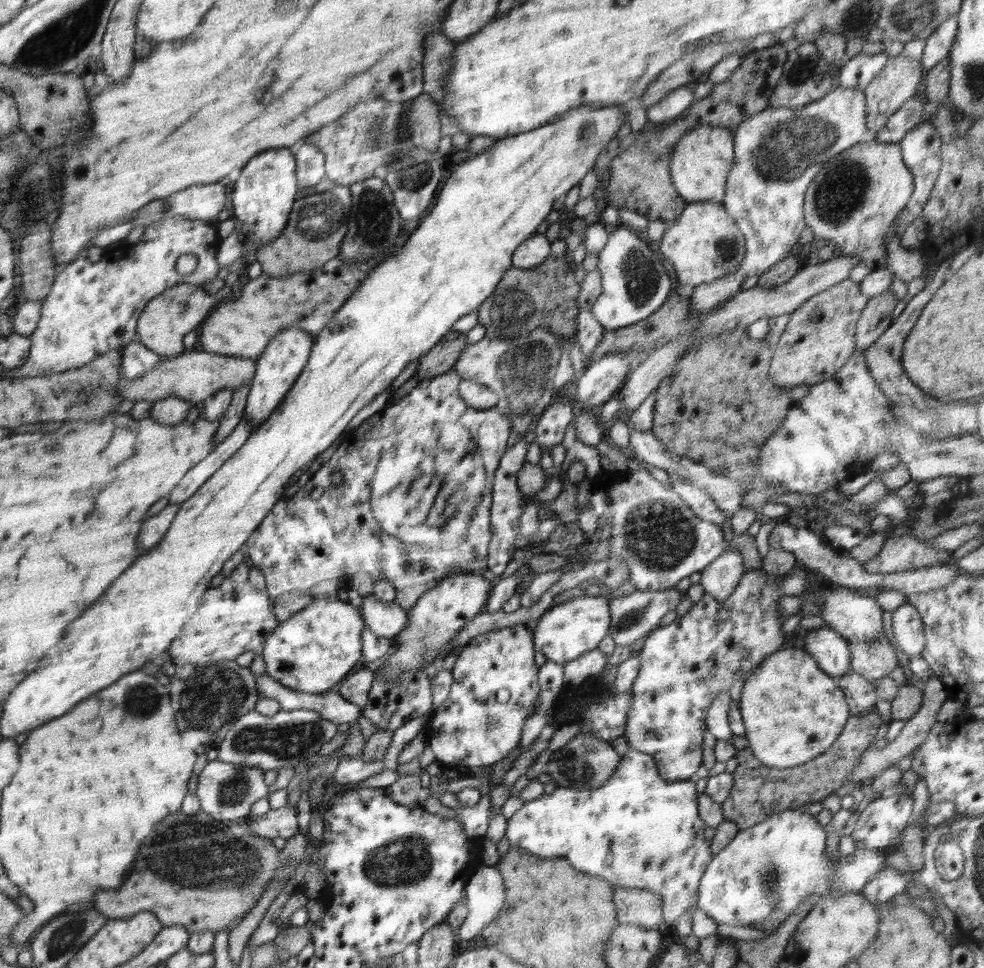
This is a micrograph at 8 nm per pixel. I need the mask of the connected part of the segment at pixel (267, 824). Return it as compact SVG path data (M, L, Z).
M288 803L278 809L270 809L262 816L249 815L245 818L250 823L250 829L264 838L285 838L289 839L298 831L298 806L290 807Z

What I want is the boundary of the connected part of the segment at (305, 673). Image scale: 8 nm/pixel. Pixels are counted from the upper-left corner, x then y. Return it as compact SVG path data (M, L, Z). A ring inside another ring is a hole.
M338 597L314 599L306 608L281 622L264 639L262 658L266 664L265 672L286 688L304 693L324 693L359 667L362 658L362 627L361 612L354 605Z

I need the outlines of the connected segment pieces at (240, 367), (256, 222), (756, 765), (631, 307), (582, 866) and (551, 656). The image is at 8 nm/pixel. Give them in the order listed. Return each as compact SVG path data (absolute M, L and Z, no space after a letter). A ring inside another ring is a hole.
M204 350L191 351L178 354L178 356L161 356L160 364L156 364L150 372L146 372L140 378L128 380L124 374L116 389L124 399L133 402L165 399L166 397L178 397L194 404L214 396L214 392L222 388L230 388L232 391L251 382L256 371L256 359L247 359L239 356L221 355Z
M290 147L268 149L253 156L241 169L238 180L231 185L229 207L232 217L242 220L238 227L242 235L248 236L256 250L274 242L286 228L289 214L297 199L296 158Z
M873 707L870 712L850 716L842 733L826 752L806 764L792 768L779 769L766 766L757 760L750 747L736 750L733 757L738 760L738 766L732 773L734 784L726 800L721 804L725 820L734 822L740 831L746 830L766 820L770 815L788 809L800 809L830 796L846 783L852 770L858 766L862 752L875 741L875 735L882 723L876 707Z
M620 224L609 229L608 242L597 256L598 264L595 269L600 272L601 293L591 311L606 330L629 327L647 319L669 297L672 282L655 246L628 226Z
M632 746L629 747L628 752L622 755L622 759L620 759L620 763L618 763L614 774L610 776L604 784L598 786L598 788L582 790L570 787L557 787L552 794L544 793L534 800L525 802L522 808L518 808L516 813L508 819L505 837L510 846L526 848L526 851L542 856L542 858L560 858L560 856L562 856L562 858L568 860L576 870L586 872L586 874L592 874L592 876L602 876L604 880L608 880L608 883L614 887L640 888L640 890L656 892L656 894L662 896L663 928L667 931L672 931L674 925L678 922L678 918L680 918L684 912L688 912L690 908L694 911L697 909L696 900L698 900L700 878L702 878L702 874L704 874L708 863L713 857L712 852L710 852L710 843L704 837L704 830L706 830L707 826L699 817L698 796L699 793L698 790L696 790L695 778L681 781L664 780L659 775L657 764L654 762L653 756L640 752Z
M580 596L556 604L548 609L536 622L533 629L533 647L547 660L564 665L594 648L610 632L610 605L604 596Z

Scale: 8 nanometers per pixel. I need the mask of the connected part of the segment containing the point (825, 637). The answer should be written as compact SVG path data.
M828 626L804 633L804 650L808 651L818 667L828 676L840 677L850 670L850 644L842 635Z

